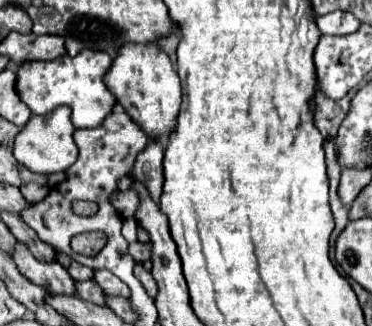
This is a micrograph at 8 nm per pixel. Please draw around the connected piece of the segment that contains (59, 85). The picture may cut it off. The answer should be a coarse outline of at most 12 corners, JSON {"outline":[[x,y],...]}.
{"outline":[[112,57],[30,61],[18,95],[34,115],[72,109],[76,129],[114,109],[104,85]]}

